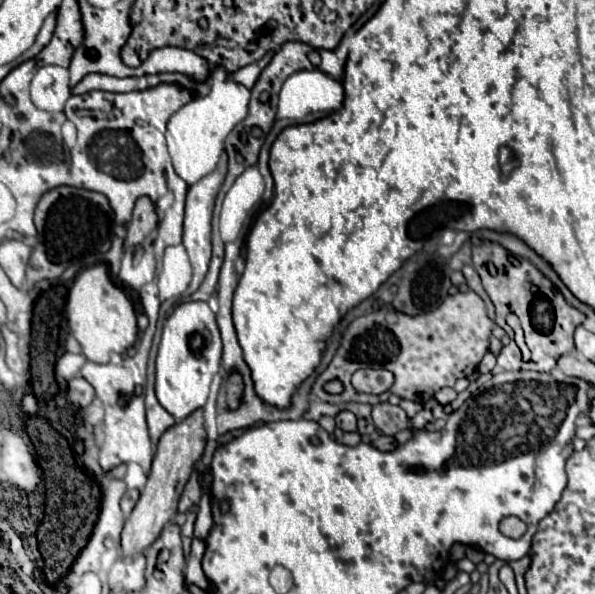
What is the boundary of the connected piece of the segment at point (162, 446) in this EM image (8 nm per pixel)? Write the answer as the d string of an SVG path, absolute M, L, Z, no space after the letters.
M197 409L181 423L175 423L173 427L169 427L169 431L165 431L165 435L159 439L157 453L155 453L153 465L151 465L149 481L147 481L145 489L141 491L141 497L121 533L121 549L127 557L149 547L159 537L165 523L171 521L171 517L177 511L179 495L191 477L193 465L203 455L205 441L207 441L207 431L205 431L205 423L203 423L203 409Z

